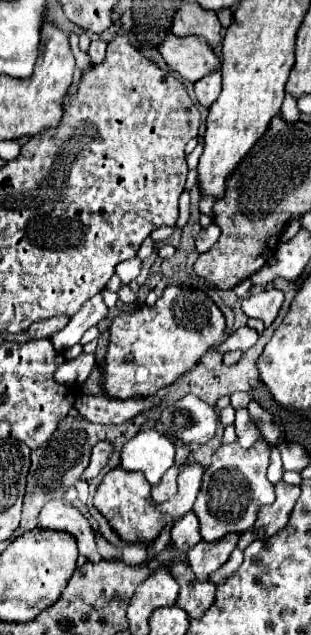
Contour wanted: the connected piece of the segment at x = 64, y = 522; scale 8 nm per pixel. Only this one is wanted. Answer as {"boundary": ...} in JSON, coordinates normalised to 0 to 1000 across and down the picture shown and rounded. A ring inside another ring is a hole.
{"boundary":[[[170,786],[135,800],[119,828],[138,835],[209,835],[248,847],[260,872],[286,876],[305,869],[305,844],[280,816],[196,786]]]}

